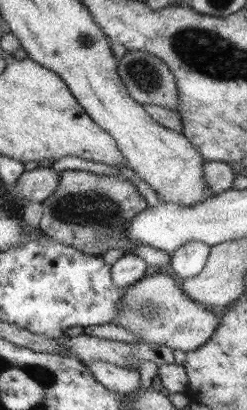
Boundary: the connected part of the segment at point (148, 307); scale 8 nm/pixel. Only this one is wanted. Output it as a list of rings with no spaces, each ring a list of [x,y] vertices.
[[[160,270],[145,276],[142,281],[122,292],[114,324],[136,334],[140,342],[192,352],[210,341],[210,337],[214,337],[214,331],[217,331],[220,323],[219,318],[220,315],[214,314],[210,308],[198,305],[194,299],[186,297],[176,281]]]

